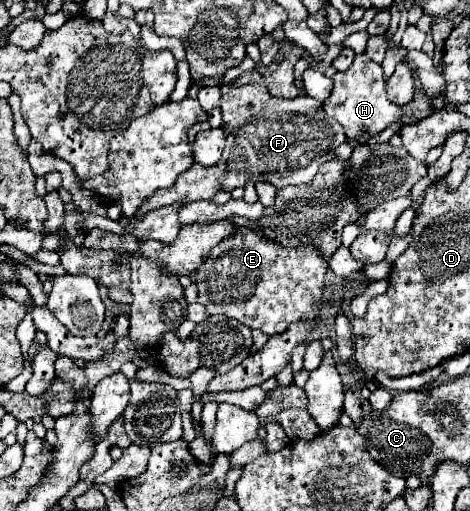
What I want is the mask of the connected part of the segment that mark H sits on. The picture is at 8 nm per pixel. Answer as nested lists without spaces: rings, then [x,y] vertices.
[[[365,53],[357,55],[351,69],[333,75],[331,97],[323,103],[323,113],[327,119],[335,119],[343,125],[345,135],[357,143],[367,143],[371,137],[379,135],[391,123],[401,121],[401,107],[393,105],[385,97],[385,77],[379,63],[373,63]]]

